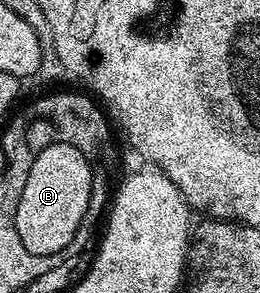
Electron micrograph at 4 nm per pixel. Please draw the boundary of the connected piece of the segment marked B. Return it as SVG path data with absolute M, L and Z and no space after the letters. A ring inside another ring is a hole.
M55 142L36 154L17 204L17 236L37 256L59 252L72 240L89 208L92 163L71 144Z

